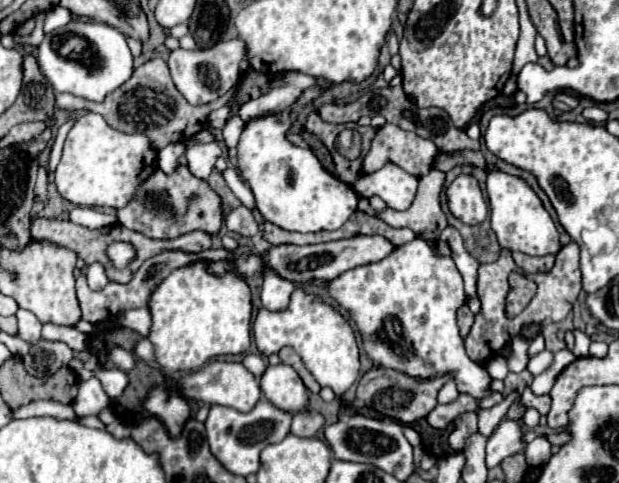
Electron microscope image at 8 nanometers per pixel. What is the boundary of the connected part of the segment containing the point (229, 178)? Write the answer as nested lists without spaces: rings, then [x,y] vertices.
[[[228,167],[222,171],[228,187],[234,191],[234,195],[242,201],[242,205],[246,205],[248,209],[254,209],[254,195],[250,193],[250,187],[240,179],[238,171],[234,167]]]

